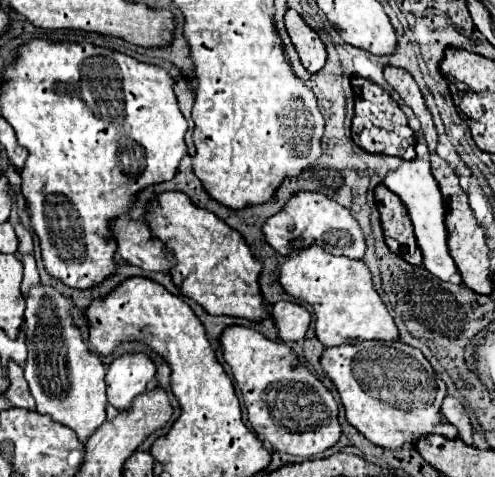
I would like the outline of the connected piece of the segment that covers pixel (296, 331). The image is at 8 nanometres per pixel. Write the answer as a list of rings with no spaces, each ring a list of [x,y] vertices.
[[[277,302],[271,310],[275,326],[279,330],[279,340],[283,342],[299,342],[305,338],[311,314],[301,306],[293,302]]]

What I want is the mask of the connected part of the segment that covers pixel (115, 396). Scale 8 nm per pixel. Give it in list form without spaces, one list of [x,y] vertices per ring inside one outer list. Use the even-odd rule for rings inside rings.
[[[145,352],[117,356],[107,370],[107,402],[117,410],[129,408],[131,400],[143,394],[155,380],[155,364]]]

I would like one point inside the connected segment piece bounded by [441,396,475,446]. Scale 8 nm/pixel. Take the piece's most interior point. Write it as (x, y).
(453, 409)

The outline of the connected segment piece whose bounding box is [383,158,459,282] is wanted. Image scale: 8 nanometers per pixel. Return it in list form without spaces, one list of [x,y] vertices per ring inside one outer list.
[[[415,158],[415,160],[403,160],[403,164],[389,172],[385,178],[383,178],[383,184],[395,192],[403,204],[407,206],[407,212],[411,216],[411,222],[413,222],[413,228],[415,228],[415,236],[417,236],[417,244],[423,252],[423,264],[425,268],[437,276],[439,280],[451,280],[453,274],[457,274],[457,266],[455,266],[455,260],[451,258],[449,254],[449,246],[447,246],[447,240],[449,240],[449,232],[445,228],[445,212],[447,212],[447,206],[445,206],[445,198],[439,190],[439,184],[437,180],[433,178],[431,174],[431,164],[427,160],[421,160],[421,158]]]

